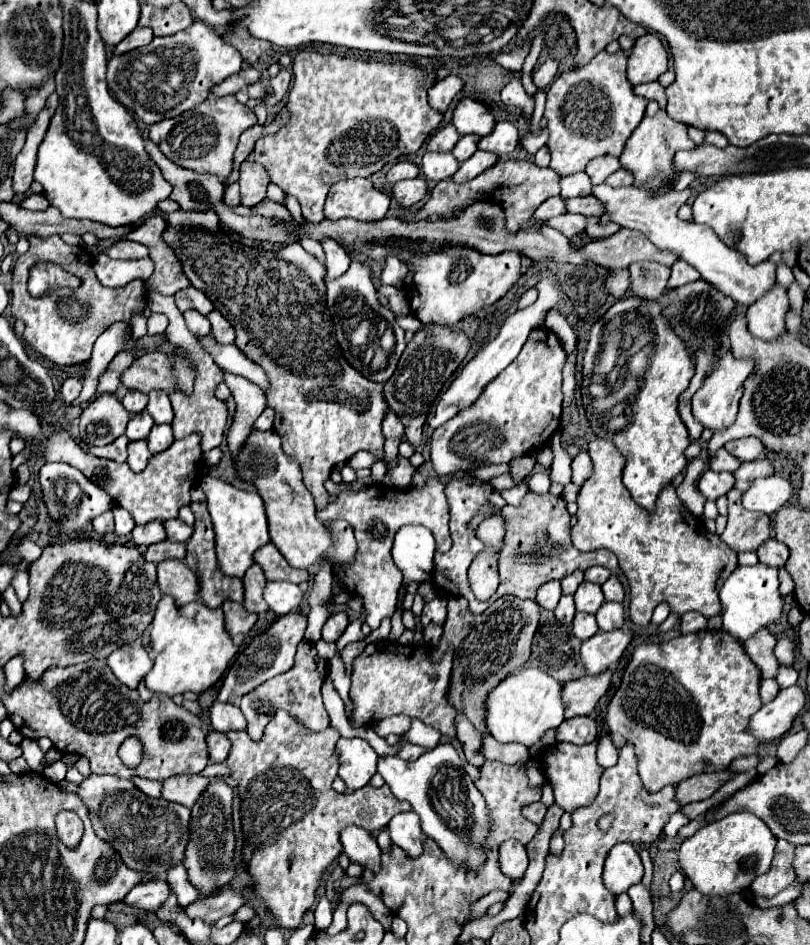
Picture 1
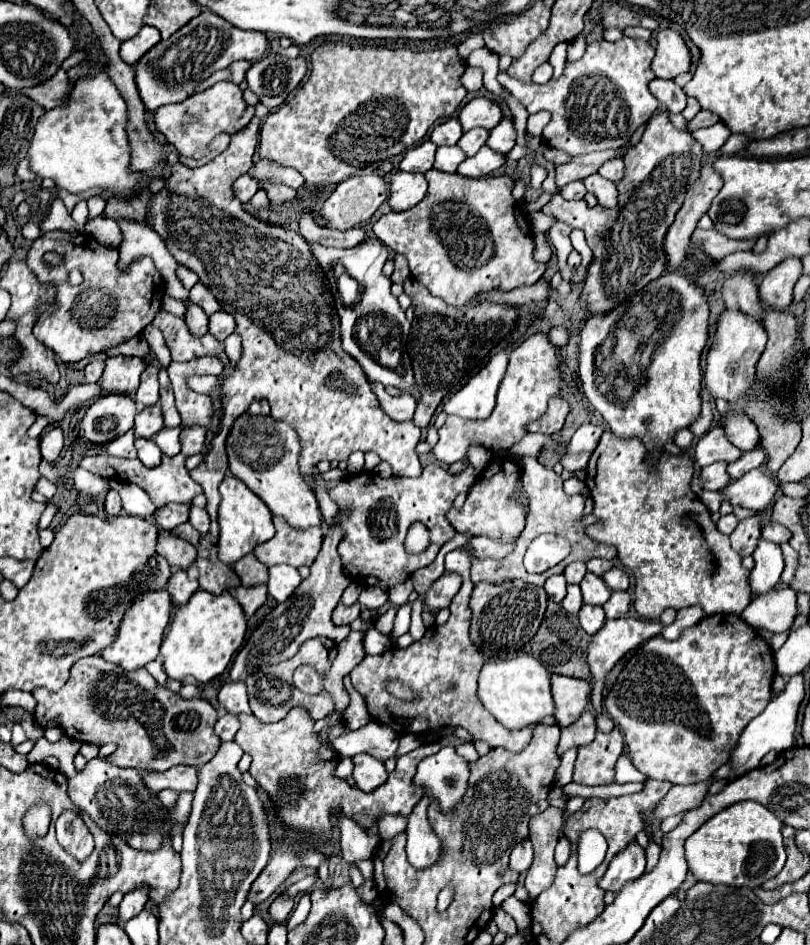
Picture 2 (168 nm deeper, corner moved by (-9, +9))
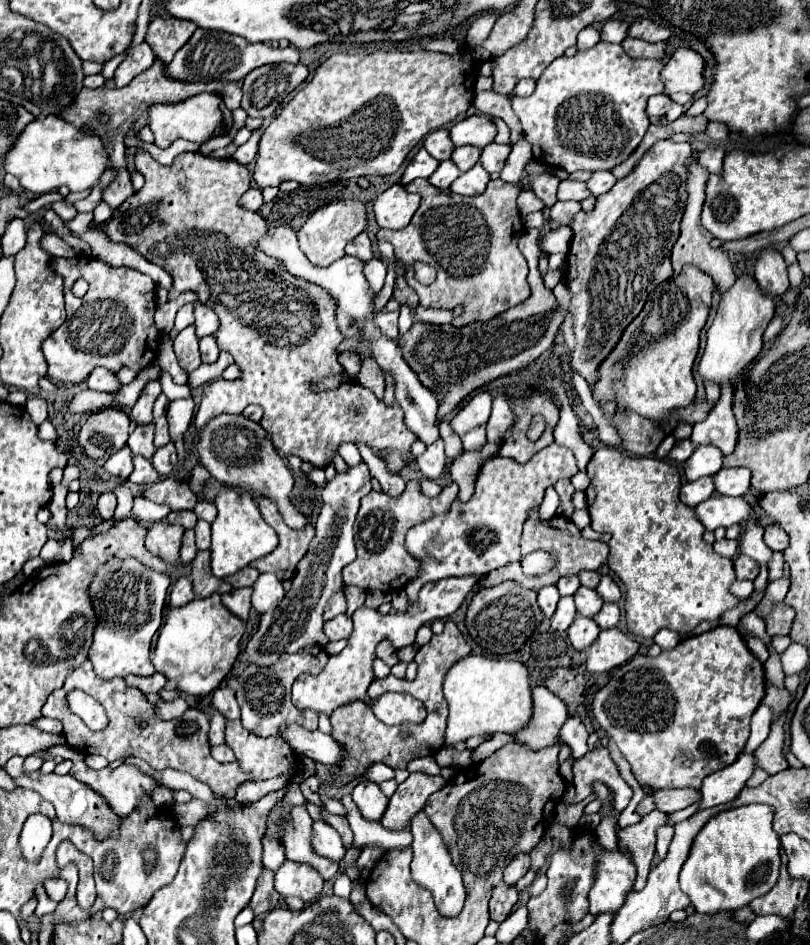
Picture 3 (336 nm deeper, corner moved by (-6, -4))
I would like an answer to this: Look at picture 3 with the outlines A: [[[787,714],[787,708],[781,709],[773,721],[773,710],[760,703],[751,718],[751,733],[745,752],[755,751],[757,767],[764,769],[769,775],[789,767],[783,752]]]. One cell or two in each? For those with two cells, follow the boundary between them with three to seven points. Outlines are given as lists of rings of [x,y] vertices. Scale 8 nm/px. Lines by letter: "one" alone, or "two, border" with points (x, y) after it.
A: two, border (773, 721), (770, 724), (768, 734), (755, 751)

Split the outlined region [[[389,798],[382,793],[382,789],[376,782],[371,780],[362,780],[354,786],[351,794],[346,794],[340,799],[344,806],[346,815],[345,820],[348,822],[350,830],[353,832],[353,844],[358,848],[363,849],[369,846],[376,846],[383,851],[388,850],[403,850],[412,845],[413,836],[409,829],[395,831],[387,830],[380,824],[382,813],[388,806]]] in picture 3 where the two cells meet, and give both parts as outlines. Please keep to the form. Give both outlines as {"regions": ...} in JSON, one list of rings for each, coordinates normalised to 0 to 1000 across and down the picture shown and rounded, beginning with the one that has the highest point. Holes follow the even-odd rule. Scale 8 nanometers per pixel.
{"regions":[[[[458,825],[442,828],[433,837],[433,844],[447,863],[457,869],[470,868],[480,848],[469,832]]],[[[433,840],[423,842],[420,849],[427,858],[426,868],[436,880],[436,893],[442,897],[464,895],[473,901],[479,901],[498,899],[509,894],[510,885],[505,877],[478,878],[468,869],[452,868],[437,852]]]]}

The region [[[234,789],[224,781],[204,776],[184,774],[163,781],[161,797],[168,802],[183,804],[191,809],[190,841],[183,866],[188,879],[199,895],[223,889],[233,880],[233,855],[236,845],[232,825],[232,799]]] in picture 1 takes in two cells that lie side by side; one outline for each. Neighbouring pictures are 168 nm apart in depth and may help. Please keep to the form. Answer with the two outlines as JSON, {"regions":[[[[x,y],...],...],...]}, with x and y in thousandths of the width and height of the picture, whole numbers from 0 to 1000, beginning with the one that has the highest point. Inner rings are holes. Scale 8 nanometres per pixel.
{"regions":[[[[236,819],[206,823],[201,826],[199,843],[207,849],[222,850],[237,856],[259,831],[259,824]]],[[[259,824],[259,831],[236,856],[235,890],[230,897],[226,916],[232,930],[246,947],[275,941],[288,931],[288,905],[291,894],[286,873],[286,846],[289,835],[277,826]]]]}

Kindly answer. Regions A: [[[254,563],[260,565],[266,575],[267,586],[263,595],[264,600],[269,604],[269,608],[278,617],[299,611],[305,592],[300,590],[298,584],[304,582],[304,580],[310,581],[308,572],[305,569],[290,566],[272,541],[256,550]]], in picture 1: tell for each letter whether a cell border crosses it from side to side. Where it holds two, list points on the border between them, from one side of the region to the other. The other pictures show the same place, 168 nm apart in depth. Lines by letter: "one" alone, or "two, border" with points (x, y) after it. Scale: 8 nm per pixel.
A: two, border (267, 581), (285, 580), (297, 585)

